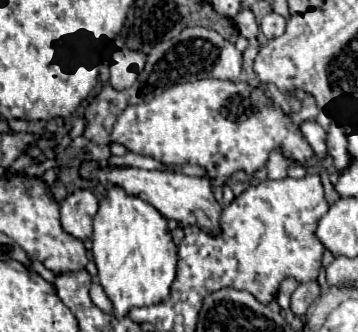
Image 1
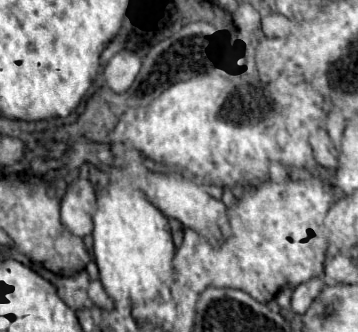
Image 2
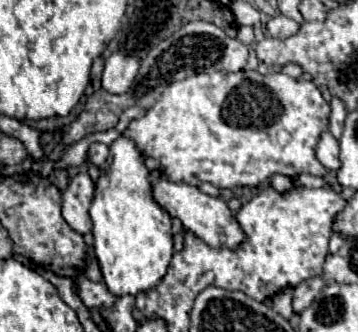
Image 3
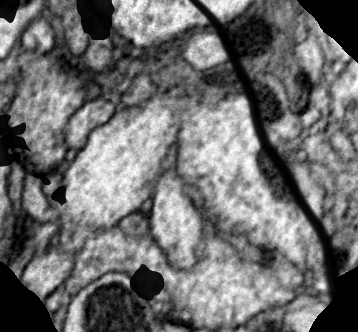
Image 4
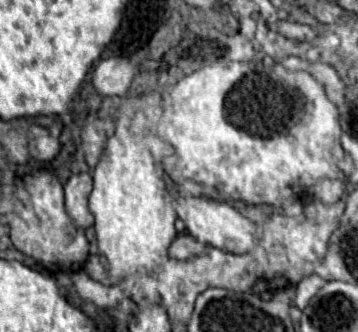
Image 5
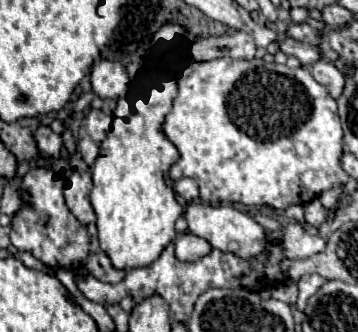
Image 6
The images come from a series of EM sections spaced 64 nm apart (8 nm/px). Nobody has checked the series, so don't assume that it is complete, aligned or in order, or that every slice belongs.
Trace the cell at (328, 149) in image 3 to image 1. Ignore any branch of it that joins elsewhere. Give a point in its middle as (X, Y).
(314, 134)

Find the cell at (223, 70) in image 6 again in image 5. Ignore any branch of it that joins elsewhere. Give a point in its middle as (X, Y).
(252, 133)

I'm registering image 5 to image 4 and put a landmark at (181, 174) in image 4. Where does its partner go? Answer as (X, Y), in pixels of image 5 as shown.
(181, 182)

